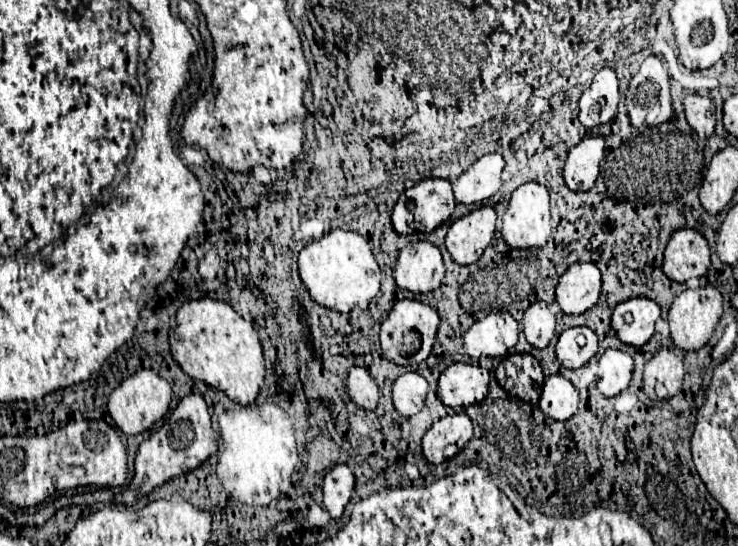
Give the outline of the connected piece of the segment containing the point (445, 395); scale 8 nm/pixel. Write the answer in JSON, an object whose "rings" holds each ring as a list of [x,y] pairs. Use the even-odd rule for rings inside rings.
{"rings":[[[452,363],[438,379],[438,399],[452,409],[480,403],[488,393],[488,371],[468,363]]]}

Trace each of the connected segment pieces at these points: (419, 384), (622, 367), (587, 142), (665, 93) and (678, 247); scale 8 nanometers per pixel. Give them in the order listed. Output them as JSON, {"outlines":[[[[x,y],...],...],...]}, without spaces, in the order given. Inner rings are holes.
{"outlines":[[[[404,373],[394,381],[394,407],[398,411],[398,415],[402,417],[412,417],[416,415],[426,399],[426,379],[420,377],[418,373]]],[[[608,349],[600,357],[598,365],[598,391],[604,397],[616,397],[618,393],[622,393],[630,383],[632,367],[632,357],[628,353]]],[[[584,137],[564,163],[564,181],[570,191],[590,191],[604,159],[604,137]]],[[[658,57],[644,59],[626,91],[626,113],[632,127],[660,125],[672,117],[668,73]]],[[[694,229],[676,231],[664,251],[662,271],[676,283],[686,283],[692,277],[702,277],[710,265],[708,241]]]]}

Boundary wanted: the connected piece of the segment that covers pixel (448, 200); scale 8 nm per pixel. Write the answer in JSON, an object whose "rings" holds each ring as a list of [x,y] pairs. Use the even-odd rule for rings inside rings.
{"rings":[[[426,179],[416,183],[414,187],[406,189],[394,211],[392,211],[392,225],[394,231],[400,235],[410,235],[410,233],[432,233],[436,227],[440,227],[444,221],[448,221],[448,217],[452,215],[456,203],[454,203],[454,195],[452,195],[452,185],[446,179]]]}

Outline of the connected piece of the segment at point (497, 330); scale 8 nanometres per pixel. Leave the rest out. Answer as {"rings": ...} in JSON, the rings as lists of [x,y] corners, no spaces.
{"rings":[[[490,313],[464,333],[464,353],[472,359],[504,357],[518,341],[518,323],[510,313]]]}

